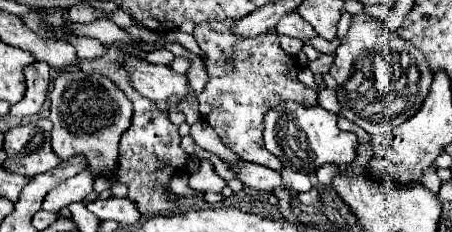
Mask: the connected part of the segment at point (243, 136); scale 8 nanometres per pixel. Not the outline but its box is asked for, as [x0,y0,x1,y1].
[193,21,317,171]

